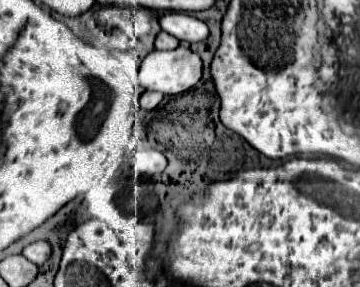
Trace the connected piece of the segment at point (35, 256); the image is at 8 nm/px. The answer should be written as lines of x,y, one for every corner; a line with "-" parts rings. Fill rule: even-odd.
48,241
30,243
30,245
22,251
22,255
24,255
28,261
32,261
32,263
42,265
42,263
50,257
50,243
48,243

